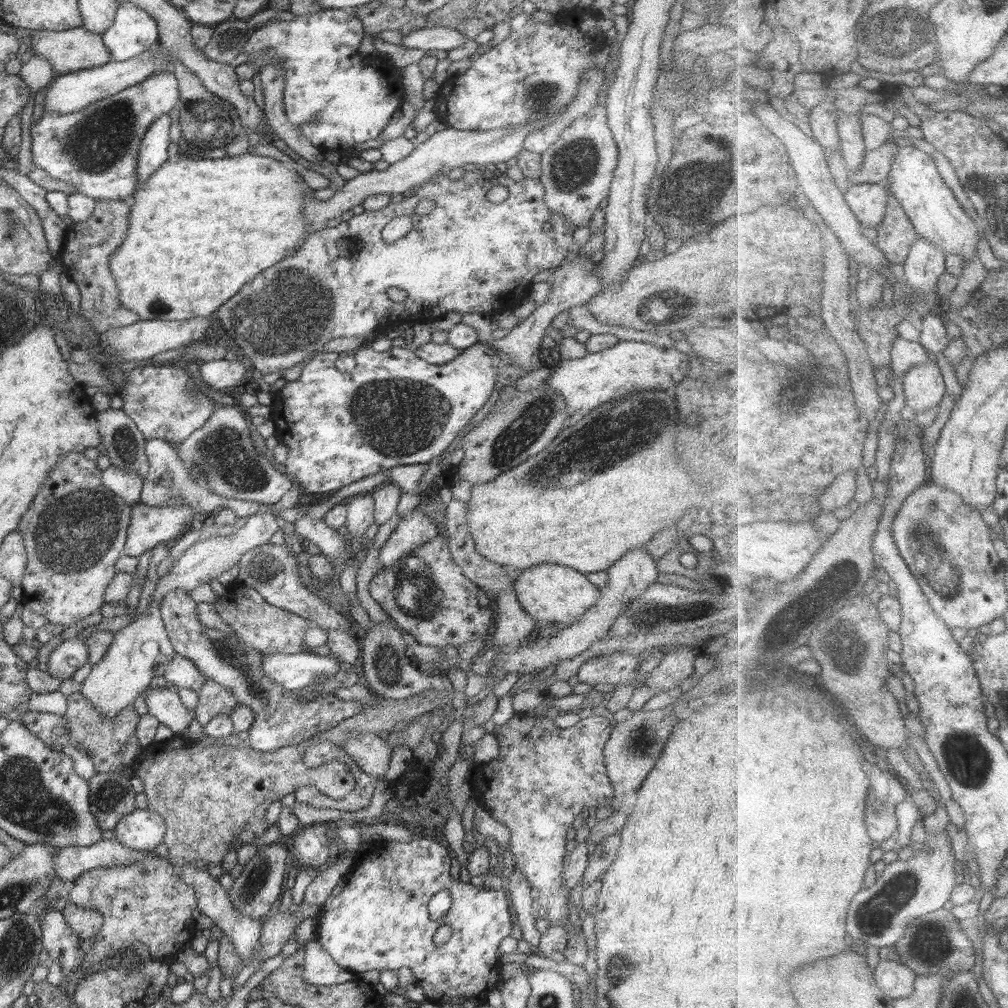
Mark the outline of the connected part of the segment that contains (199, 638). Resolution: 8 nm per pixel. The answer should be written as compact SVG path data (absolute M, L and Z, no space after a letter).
M188 591L168 592L160 603L161 619L174 650L196 665L203 675L224 688L229 688L239 705L249 706L254 722L248 728L248 743L254 750L274 752L279 748L297 745L334 728L343 720L362 712L360 701L338 699L323 692L309 701L299 701L295 691L288 690L268 678L262 670L265 654L247 645L241 636L208 628L197 615L197 604Z

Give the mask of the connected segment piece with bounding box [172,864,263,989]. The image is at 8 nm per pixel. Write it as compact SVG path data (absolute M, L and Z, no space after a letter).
M194 864L176 866L174 868L174 874L180 875L181 879L192 886L197 896L197 907L202 914L210 917L214 921L214 925L222 929L224 935L232 940L232 944L236 949L236 952L243 959L245 964L240 970L237 979L234 981L234 989L242 987L243 984L262 966L263 960L255 957L255 952L259 948L260 941L260 929L262 929L263 920L253 920L251 917L242 915L242 912L238 912L231 902L228 891L226 891L219 883L219 879L213 878L207 871L198 870Z

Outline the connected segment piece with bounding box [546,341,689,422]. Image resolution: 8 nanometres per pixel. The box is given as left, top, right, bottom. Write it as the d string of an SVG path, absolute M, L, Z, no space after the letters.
M619 342L612 348L606 348L594 354L577 359L562 359L548 376L547 386L553 388L566 401L568 422L570 418L577 420L596 408L598 404L606 404L610 400L618 402L619 396L642 389L666 390L674 397L674 385L678 385L689 372L689 360L684 351L673 347L662 349L654 344L642 342Z

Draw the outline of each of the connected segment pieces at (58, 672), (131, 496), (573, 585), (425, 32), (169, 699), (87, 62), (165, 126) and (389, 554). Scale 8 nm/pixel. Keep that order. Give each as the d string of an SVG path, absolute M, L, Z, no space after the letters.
M80 637L62 640L50 654L47 673L58 680L72 678L73 674L86 664L89 659L88 647L85 639Z
M110 466L103 470L101 481L126 504L137 504L141 499L143 479L137 475L137 472Z
M556 564L524 569L516 576L513 585L522 608L541 624L563 622L570 626L600 599L600 589L590 583L585 574Z
M424 26L421 29L412 29L402 37L401 45L404 48L418 48L429 53L444 53L462 46L469 38L457 28Z
M149 687L145 695L147 712L171 728L175 735L183 733L190 722L195 720L194 711L184 707L177 689Z
M84 27L65 31L34 31L29 37L20 38L23 49L31 48L35 56L45 58L61 75L77 70L102 66L111 61L111 54L100 34L88 32Z
M164 114L145 132L137 154L137 185L135 191L168 161L171 116Z
M416 507L412 512L407 513L400 519L395 531L380 550L378 573L381 570L389 569L401 556L407 555L407 552L413 548L433 539L438 533L440 533L439 528L420 508Z

